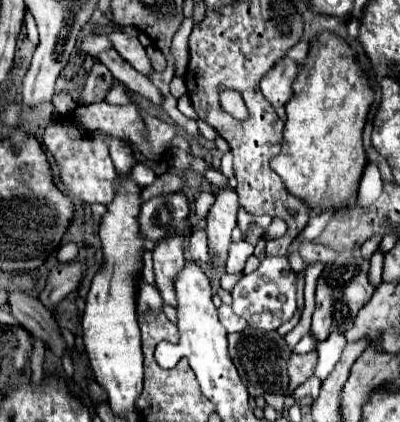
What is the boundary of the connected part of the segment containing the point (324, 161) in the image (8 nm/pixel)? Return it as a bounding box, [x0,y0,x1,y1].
[271,31,375,211]

